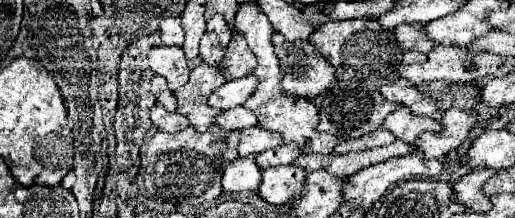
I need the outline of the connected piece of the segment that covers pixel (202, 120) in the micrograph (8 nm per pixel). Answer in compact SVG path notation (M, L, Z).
M199 63L191 71L189 81L175 91L177 113L187 117L197 131L207 131L213 125L213 119L219 109L209 107L205 99L211 95L213 89L217 89L217 85L223 85L225 81L227 79L217 71L217 67Z

